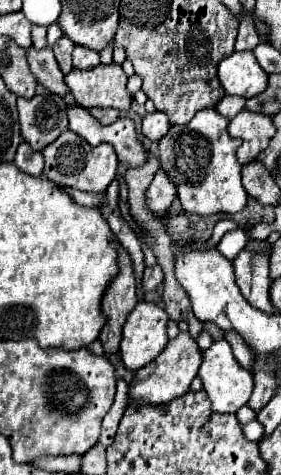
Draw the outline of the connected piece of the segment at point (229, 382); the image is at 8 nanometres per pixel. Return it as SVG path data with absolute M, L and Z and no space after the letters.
M226 339L216 341L208 351L204 351L204 359L198 375L204 381L204 391L212 403L212 411L216 413L236 413L242 405L248 403L254 387L254 377L248 369L244 369L232 355L232 347Z

